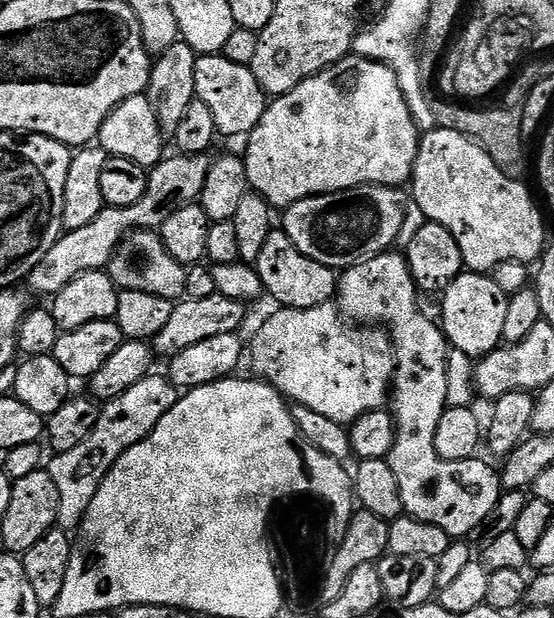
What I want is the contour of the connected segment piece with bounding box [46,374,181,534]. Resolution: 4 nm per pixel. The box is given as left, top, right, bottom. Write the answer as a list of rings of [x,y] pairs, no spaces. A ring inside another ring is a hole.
[[[150,374],[142,382],[130,386],[126,394],[118,394],[118,398],[107,401],[101,407],[98,426],[90,430],[90,438],[74,446],[74,450],[55,453],[47,461],[46,471],[54,478],[54,486],[58,486],[58,518],[57,525],[69,534],[75,533],[84,521],[86,510],[90,510],[90,502],[94,502],[94,494],[98,494],[98,486],[106,478],[106,474],[126,454],[126,450],[142,442],[156,429],[158,422],[180,401],[181,393],[172,385],[171,380],[163,375]]]

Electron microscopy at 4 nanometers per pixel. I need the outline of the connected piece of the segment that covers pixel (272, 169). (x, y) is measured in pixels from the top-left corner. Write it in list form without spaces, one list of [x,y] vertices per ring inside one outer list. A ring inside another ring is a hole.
[[[349,54],[269,103],[262,122],[246,140],[248,152],[243,153],[243,158],[248,187],[263,196],[273,209],[283,210],[299,200],[327,192],[346,192],[359,184],[404,186],[411,181],[421,135],[392,65]]]

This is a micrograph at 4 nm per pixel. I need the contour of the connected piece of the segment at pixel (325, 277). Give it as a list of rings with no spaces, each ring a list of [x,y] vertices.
[[[273,227],[272,233],[266,238],[266,243],[262,246],[262,251],[258,253],[258,258],[254,262],[254,267],[258,278],[262,278],[262,286],[265,293],[277,300],[280,308],[297,308],[298,310],[310,310],[314,306],[333,303],[338,292],[338,272],[330,266],[322,266],[322,262],[314,262],[314,258],[306,258],[294,242],[290,242],[290,234],[286,234],[283,227]]]

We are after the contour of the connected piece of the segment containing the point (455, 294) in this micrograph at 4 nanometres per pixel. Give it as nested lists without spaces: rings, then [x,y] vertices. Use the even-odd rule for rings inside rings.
[[[465,271],[442,293],[444,305],[440,308],[439,319],[442,321],[444,335],[448,337],[449,345],[455,351],[457,348],[462,355],[476,356],[475,358],[486,357],[501,347],[508,298],[508,295],[499,288],[498,282],[492,280],[491,275]]]

